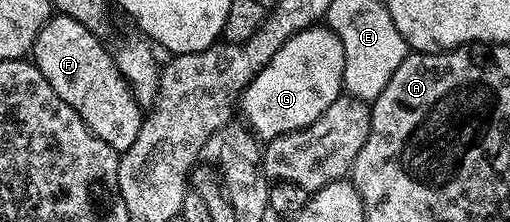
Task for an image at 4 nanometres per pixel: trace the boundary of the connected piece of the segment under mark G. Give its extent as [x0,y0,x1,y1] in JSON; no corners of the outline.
[240,27,344,143]

